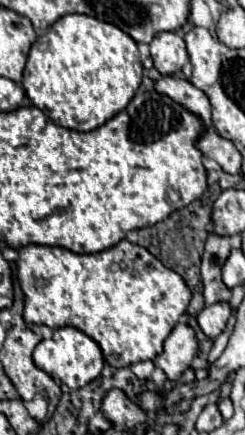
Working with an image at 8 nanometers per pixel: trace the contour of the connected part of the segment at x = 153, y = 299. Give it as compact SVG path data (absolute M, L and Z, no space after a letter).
M122 239L118 245L92 253L78 255L64 247L46 247L46 245L26 245L20 249L20 259L16 261L18 281L24 291L24 319L34 325L48 325L50 329L76 327L90 335L102 349L104 363L114 369L130 367L138 361L154 359L162 353L162 343L186 313L186 307L192 299L192 291L184 279L164 267L148 249Z

